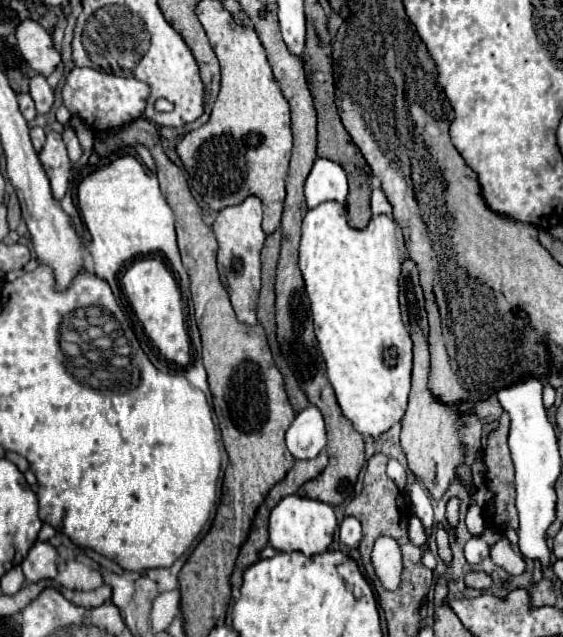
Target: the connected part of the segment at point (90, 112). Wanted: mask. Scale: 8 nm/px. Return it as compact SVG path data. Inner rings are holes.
M75 67L67 75L67 83L63 87L63 103L71 113L77 113L91 129L109 131L115 127L123 127L129 121L137 119L145 111L145 101L149 97L149 87L135 77L115 77L95 69Z

